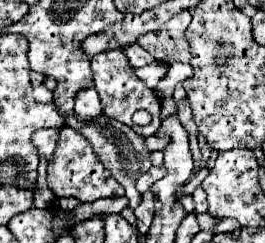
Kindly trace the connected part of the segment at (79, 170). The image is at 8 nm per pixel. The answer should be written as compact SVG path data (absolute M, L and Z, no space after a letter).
M67 125L61 129L55 155L49 161L47 185L55 193L55 197L75 197L81 203L93 203L93 201L103 199L103 197L121 197L121 195L125 195L123 187L113 179L113 175L97 159L91 143Z

